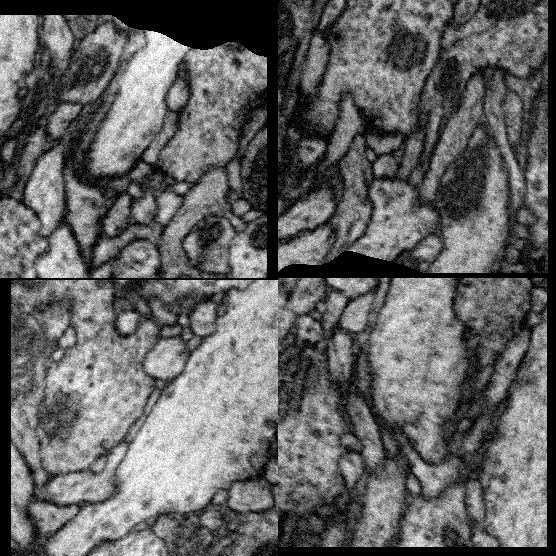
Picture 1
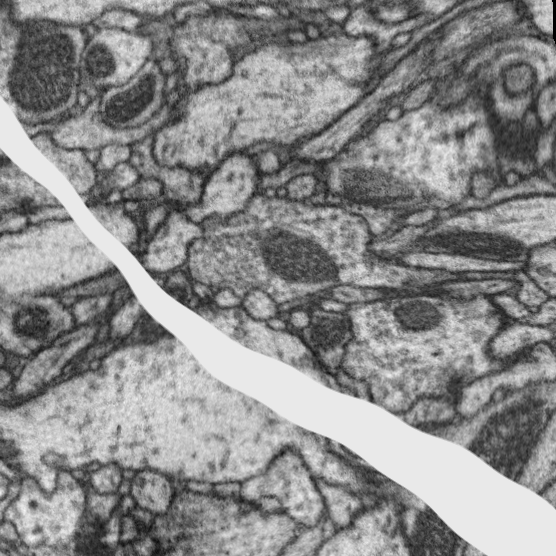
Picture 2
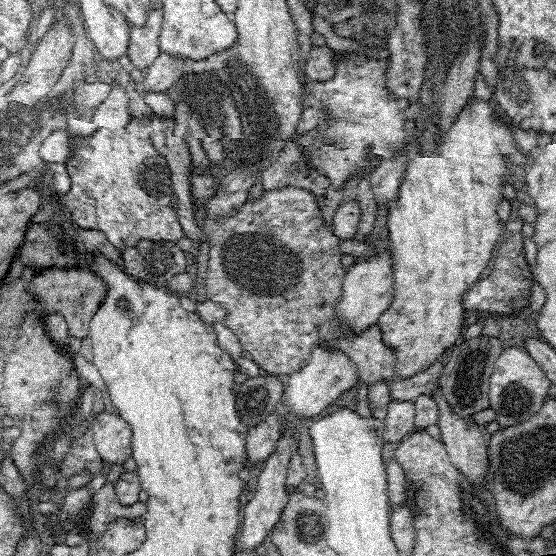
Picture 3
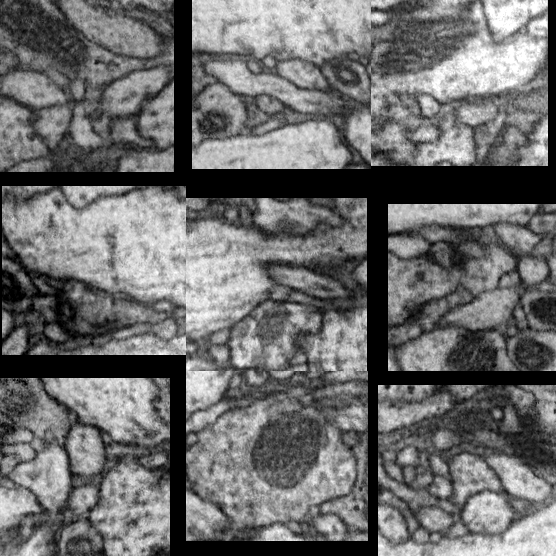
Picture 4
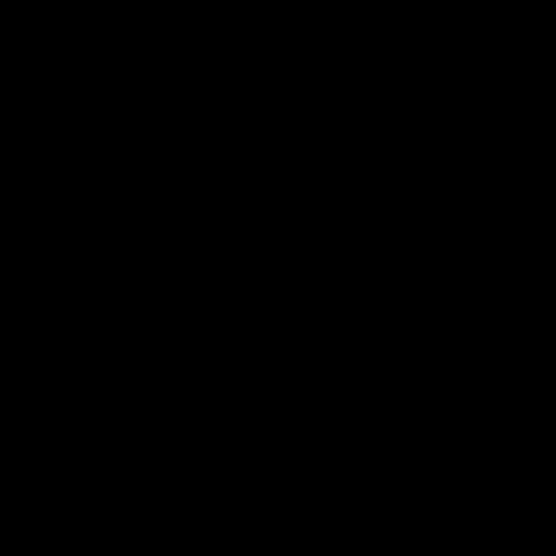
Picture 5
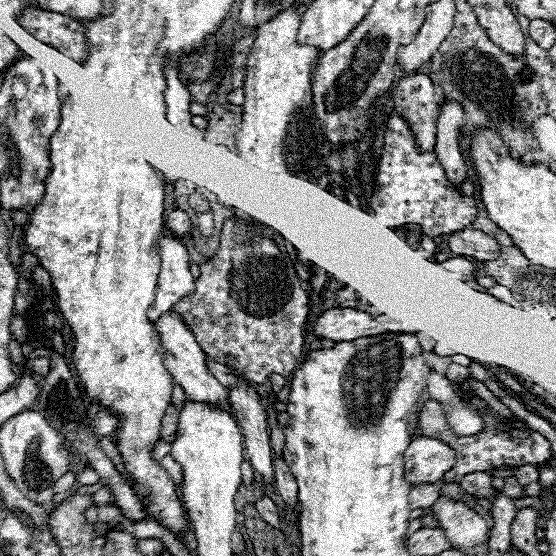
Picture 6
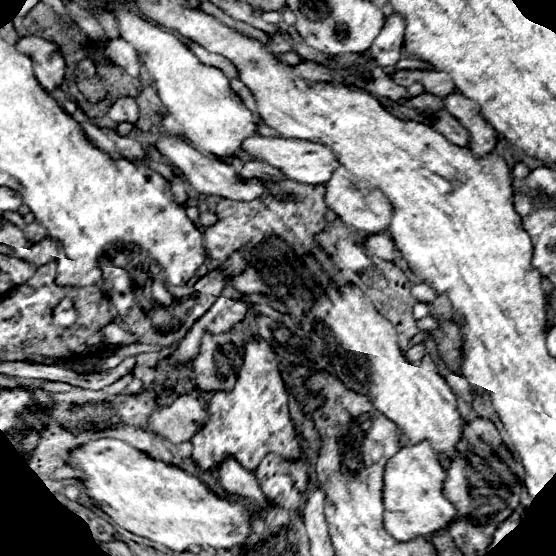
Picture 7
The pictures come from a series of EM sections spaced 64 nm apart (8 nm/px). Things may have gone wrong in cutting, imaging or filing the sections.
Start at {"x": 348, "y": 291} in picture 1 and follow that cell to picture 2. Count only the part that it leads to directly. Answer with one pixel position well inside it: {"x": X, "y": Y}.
{"x": 225, "y": 195}

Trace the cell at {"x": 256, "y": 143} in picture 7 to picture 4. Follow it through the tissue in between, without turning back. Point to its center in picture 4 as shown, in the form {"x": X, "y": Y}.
{"x": 190, "y": 519}

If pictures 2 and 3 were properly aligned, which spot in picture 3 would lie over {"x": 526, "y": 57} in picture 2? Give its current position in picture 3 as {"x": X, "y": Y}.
{"x": 399, "y": 3}

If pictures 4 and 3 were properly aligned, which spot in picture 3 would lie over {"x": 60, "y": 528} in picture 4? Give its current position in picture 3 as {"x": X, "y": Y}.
{"x": 129, "y": 280}

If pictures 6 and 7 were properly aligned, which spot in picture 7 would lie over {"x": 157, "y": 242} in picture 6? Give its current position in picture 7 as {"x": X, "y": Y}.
{"x": 380, "y": 216}

